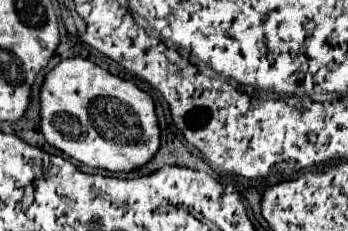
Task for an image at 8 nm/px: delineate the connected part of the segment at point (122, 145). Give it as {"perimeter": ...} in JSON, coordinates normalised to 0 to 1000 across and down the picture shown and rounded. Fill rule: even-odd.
{"perimeter":[[[239,247],[181,255],[141,316],[129,316],[112,394],[112,506],[129,610],[250,723],[307,732],[319,749],[376,740],[388,723],[417,714],[457,645],[463,567],[451,541],[440,429],[376,351],[319,325],[307,299]]]}

